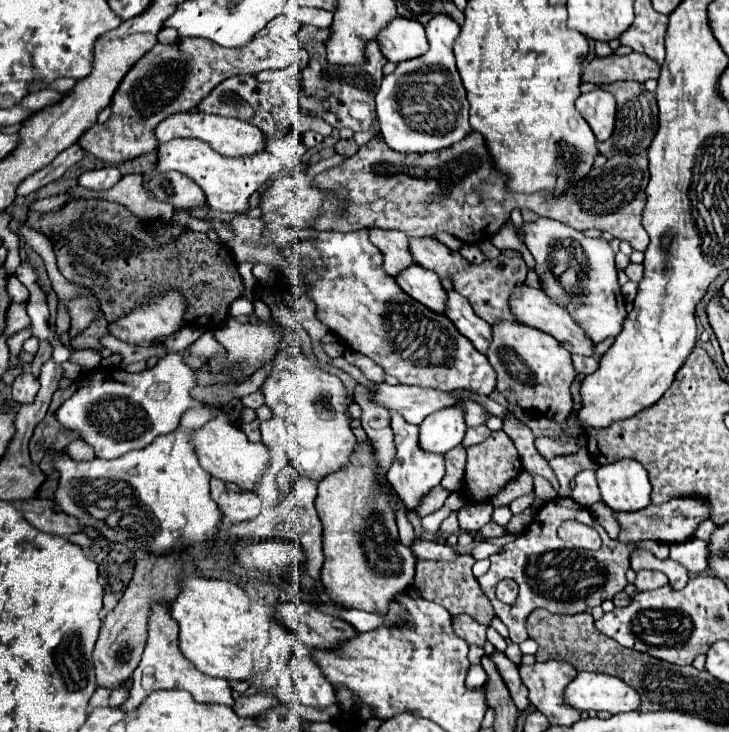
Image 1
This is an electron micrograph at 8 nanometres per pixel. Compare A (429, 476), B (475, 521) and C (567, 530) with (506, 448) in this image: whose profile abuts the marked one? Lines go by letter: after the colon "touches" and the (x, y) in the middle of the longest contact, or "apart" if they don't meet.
A: apart
B: touches (478, 503)
C: apart

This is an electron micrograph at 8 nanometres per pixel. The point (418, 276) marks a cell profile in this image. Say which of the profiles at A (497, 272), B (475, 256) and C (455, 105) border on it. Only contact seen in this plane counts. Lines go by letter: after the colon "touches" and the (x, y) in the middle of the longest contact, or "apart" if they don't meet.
A: touches (428, 270)
B: apart
C: apart

